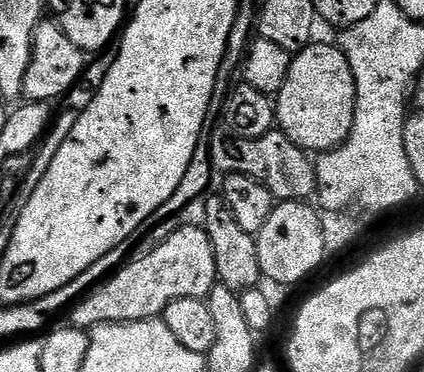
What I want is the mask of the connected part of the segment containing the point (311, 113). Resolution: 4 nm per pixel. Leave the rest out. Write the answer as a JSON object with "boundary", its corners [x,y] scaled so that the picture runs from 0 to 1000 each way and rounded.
{"boundary":[[[741,113],[726,129],[698,142],[682,180],[677,210],[660,247],[649,258],[649,333],[696,392],[719,401],[729,414],[776,409],[797,398],[828,360],[828,339],[837,317],[837,210],[828,199],[828,177],[804,142],[802,126]]]}

